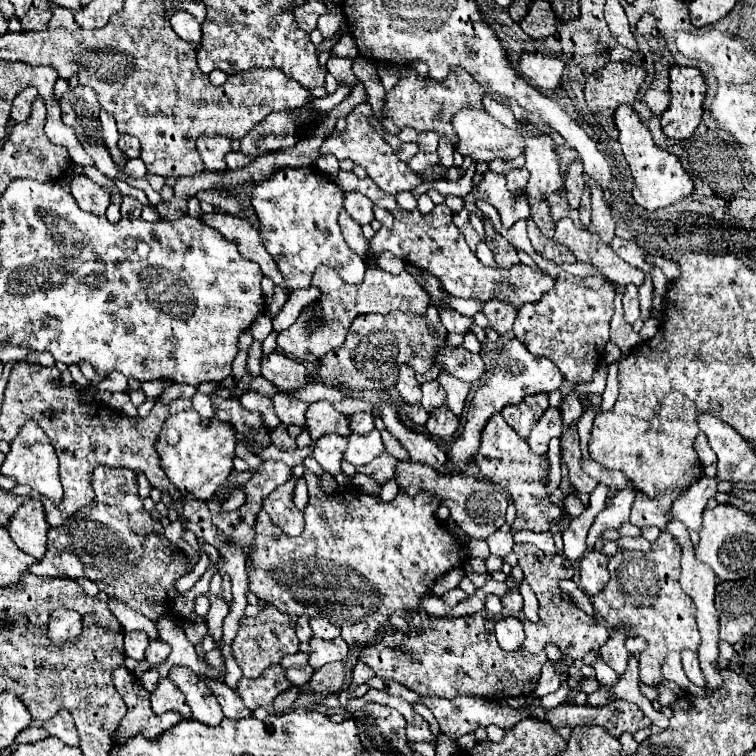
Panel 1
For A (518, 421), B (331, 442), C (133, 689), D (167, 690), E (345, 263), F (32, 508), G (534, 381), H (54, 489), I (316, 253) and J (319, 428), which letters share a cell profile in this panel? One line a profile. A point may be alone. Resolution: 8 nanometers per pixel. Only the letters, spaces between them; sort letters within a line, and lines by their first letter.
A
B
C
D
E I
F
G
H
J

